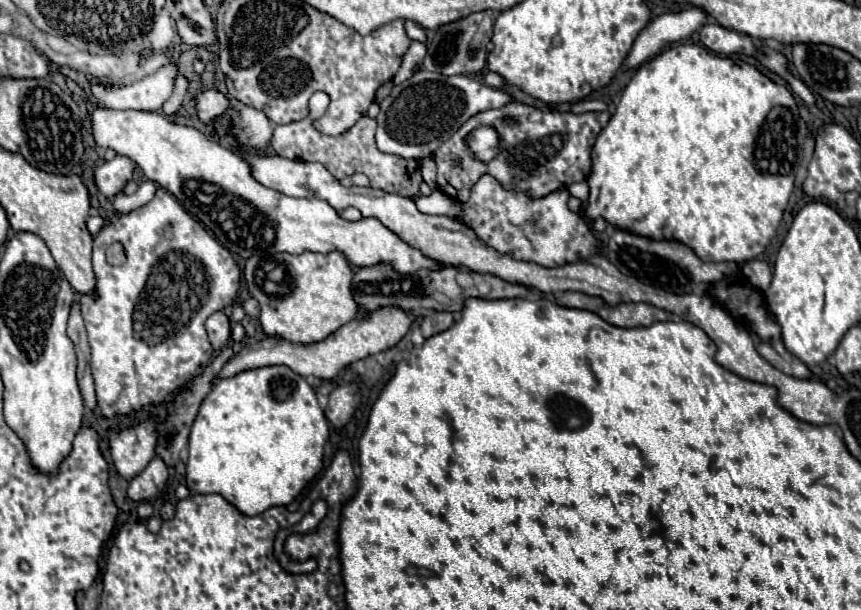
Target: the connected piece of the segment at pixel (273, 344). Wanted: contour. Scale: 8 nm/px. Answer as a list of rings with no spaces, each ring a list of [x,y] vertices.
[[[389,305],[377,311],[371,311],[367,315],[363,315],[361,319],[353,319],[351,323],[339,327],[331,337],[319,341],[319,343],[311,343],[311,345],[301,345],[301,343],[291,343],[287,339],[275,339],[275,337],[267,337],[263,341],[257,343],[247,343],[243,345],[243,349],[225,363],[225,367],[221,369],[221,373],[217,375],[217,379],[225,379],[225,377],[235,377],[241,371],[249,371],[249,369],[259,369],[259,367],[271,367],[271,365],[285,365],[289,369],[293,369],[297,375],[307,377],[319,377],[323,381],[333,379],[343,367],[361,361],[369,355],[387,351],[391,347],[395,347],[411,329],[415,321],[415,315],[411,311],[405,311],[397,305]]]

